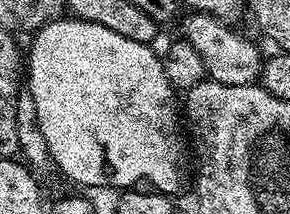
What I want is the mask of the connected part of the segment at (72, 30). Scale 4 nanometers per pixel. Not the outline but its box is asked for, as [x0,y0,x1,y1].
[25,17,189,197]

